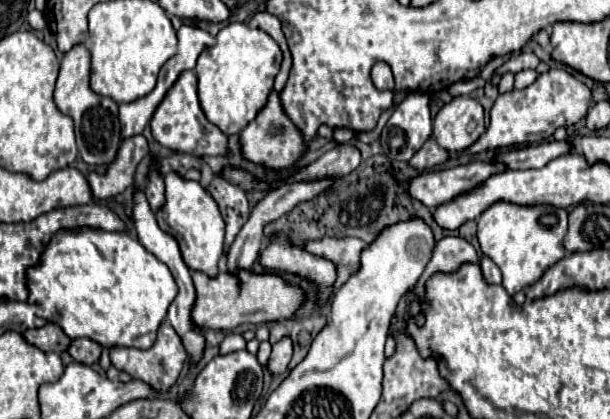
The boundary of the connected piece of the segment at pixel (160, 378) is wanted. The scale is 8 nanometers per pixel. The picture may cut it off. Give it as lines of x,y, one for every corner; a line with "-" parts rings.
168,321
162,323
160,331
158,331
158,339
156,343
142,351
142,349
128,349
128,347
112,347
110,349
110,359
112,359
112,365
120,371
126,371
132,379
138,379
138,381
144,381
152,387
154,393
166,393
174,383
176,379
180,377
182,369
184,369
184,361
186,361
186,351
182,347
182,341
180,337
176,335
176,331
170,327

